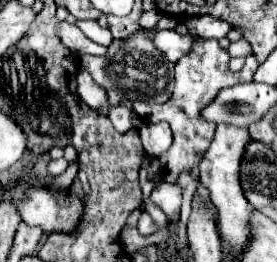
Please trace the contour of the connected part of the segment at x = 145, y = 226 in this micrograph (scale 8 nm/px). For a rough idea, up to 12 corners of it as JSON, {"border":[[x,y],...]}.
{"border":[[144,210],[138,220],[138,232],[150,236],[156,230],[152,216]]}

